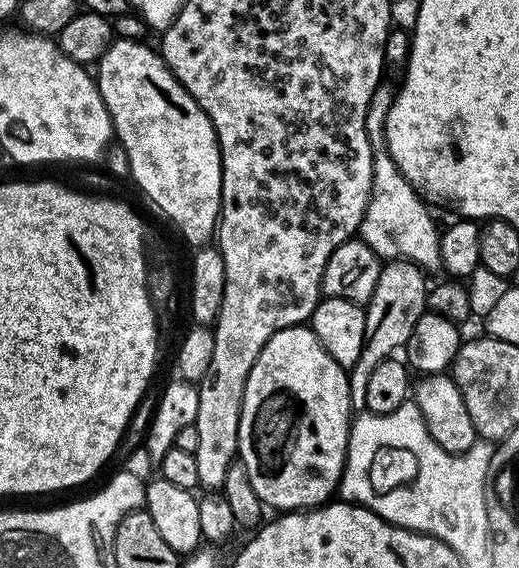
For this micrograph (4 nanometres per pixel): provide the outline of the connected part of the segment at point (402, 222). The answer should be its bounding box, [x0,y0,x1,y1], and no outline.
[358,76,441,270]

